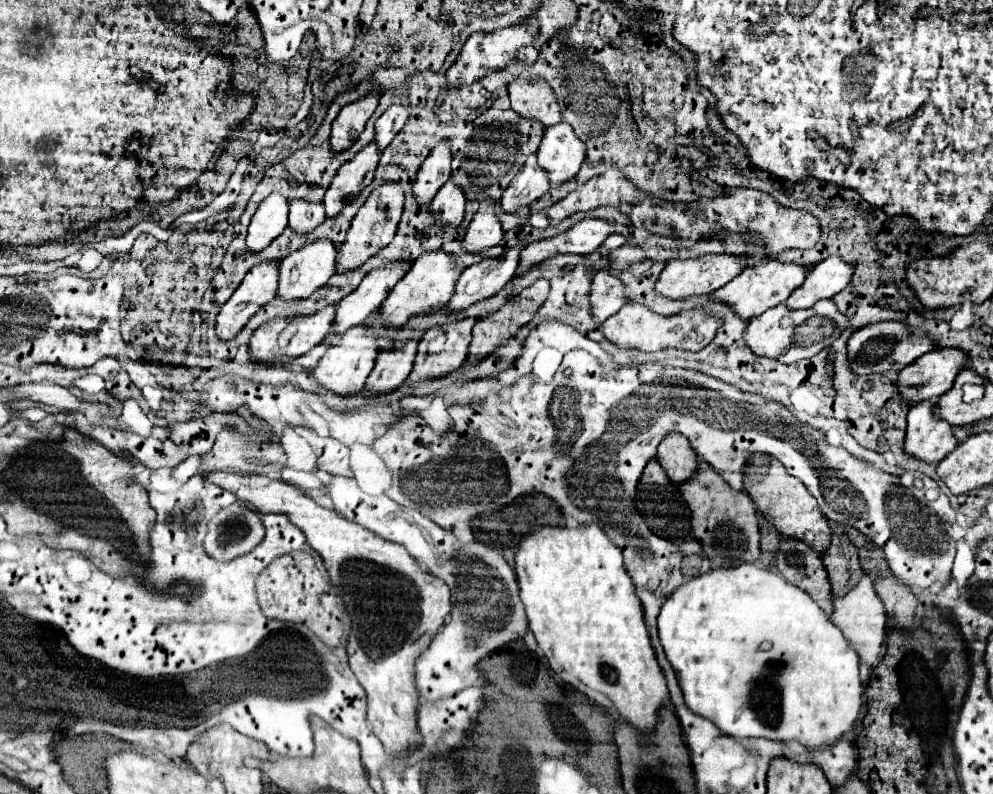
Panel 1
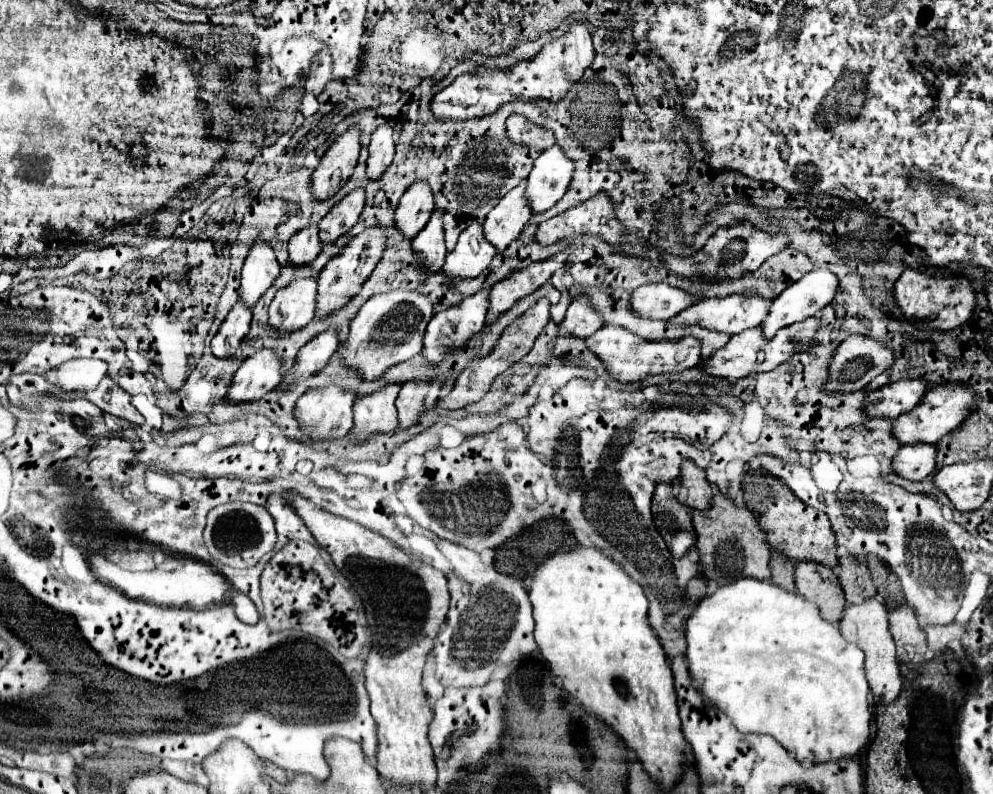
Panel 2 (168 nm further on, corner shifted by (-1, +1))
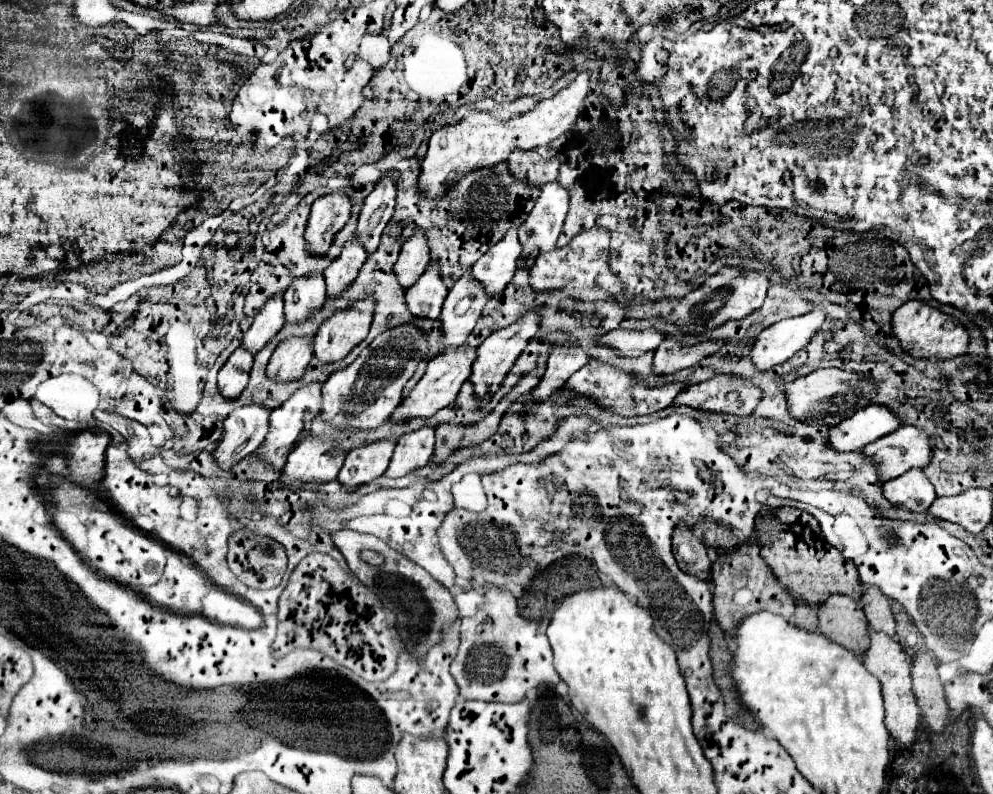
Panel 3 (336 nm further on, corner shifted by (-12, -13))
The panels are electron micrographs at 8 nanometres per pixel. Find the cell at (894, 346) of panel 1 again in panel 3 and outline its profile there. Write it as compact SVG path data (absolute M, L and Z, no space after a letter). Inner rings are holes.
M825 368L815 370L809 376L797 378L795 382L787 384L785 388L789 412L803 422L809 424L839 424L841 420L853 416L857 410L871 404L873 396L877 394L877 384L871 376L865 376L861 372L845 372L839 368Z

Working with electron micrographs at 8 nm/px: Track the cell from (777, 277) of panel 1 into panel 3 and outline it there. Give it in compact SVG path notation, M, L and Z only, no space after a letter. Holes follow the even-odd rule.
M665 338L659 348L655 350L655 374L671 374L683 368L697 364L701 358L719 352L727 346L727 340L705 340L697 344L679 344L673 338Z

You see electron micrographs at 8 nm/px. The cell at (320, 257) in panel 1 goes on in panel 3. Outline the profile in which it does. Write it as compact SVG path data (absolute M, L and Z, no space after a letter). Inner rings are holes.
M289 336L279 342L269 364L269 376L277 380L297 380L313 358L313 340L305 336Z

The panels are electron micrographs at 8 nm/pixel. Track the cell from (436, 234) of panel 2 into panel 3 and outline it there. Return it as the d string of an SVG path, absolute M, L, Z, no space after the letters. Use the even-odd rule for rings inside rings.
M435 260L427 266L427 270L417 280L417 284L413 284L413 288L407 290L407 294L405 294L407 308L411 310L413 316L439 318L447 292L449 290L439 272L439 262Z

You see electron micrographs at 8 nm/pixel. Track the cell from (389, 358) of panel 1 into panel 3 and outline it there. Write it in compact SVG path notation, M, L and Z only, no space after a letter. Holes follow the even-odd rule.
M385 438L373 444L363 444L353 448L351 452L347 452L345 466L341 468L337 480L343 484L345 490L353 490L359 484L375 480L389 466L395 446L397 446L395 440Z

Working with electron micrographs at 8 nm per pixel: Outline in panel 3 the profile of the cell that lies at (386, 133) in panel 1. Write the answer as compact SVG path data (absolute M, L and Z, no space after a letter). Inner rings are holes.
M383 176L375 184L373 192L365 198L365 204L363 204L363 210L359 214L359 224L357 224L355 234L359 236L359 240L363 242L367 252L377 250L377 246L379 246L381 232L383 232L383 228L387 226L387 222L393 216L395 194L397 194L395 180L391 176Z

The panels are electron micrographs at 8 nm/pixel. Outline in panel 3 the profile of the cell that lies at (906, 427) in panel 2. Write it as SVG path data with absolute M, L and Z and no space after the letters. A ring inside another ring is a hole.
M901 426L897 432L867 444L863 452L879 464L879 472L883 480L891 480L901 476L903 472L921 466L925 468L931 460L933 448L929 444L929 436L919 426Z

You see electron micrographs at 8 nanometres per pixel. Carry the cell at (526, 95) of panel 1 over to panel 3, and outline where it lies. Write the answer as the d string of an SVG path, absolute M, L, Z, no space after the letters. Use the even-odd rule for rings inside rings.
M537 150L513 152L513 156L509 156L507 164L515 178L525 180L525 182L537 182L541 186L555 180L557 172L559 172L559 160L543 158Z

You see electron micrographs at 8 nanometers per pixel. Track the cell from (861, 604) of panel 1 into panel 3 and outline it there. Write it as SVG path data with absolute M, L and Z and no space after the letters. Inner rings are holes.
M869 630L869 638L871 638L871 644L863 654L863 664L871 674L879 678L883 686L885 726L891 732L897 746L911 746L919 726L919 708L915 704L915 696L911 690L911 658L905 654L903 646L891 636L885 636L885 632Z

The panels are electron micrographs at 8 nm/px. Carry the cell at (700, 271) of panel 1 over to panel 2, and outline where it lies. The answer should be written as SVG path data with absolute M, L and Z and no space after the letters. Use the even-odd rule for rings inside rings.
M646 284L640 286L630 300L630 310L640 318L650 320L670 320L680 310L688 308L694 298L678 288L668 284Z

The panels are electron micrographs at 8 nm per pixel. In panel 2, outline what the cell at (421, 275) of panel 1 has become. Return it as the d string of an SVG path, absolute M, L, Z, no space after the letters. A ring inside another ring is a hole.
M394 290L388 294L380 294L378 298L370 298L360 308L358 316L350 324L348 340L340 344L336 352L340 354L342 364L354 368L362 380L378 380L390 366L410 360L422 350L422 338L430 318L432 304L418 292Z

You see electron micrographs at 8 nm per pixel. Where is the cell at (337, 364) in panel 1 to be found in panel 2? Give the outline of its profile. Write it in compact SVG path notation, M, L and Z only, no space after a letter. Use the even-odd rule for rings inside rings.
M326 386L306 392L294 408L296 420L306 436L316 442L342 438L354 426L352 422L354 394L338 386Z

